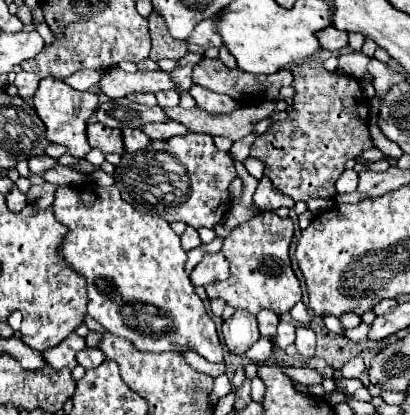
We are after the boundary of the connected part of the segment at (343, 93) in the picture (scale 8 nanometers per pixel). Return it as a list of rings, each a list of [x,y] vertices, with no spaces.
[[[309,59],[293,65],[293,107],[283,121],[275,121],[267,133],[251,145],[249,157],[265,163],[265,175],[293,201],[311,197],[333,199],[335,181],[341,177],[349,159],[371,149],[369,137],[369,99],[361,83],[345,71],[327,71],[321,61]]]

